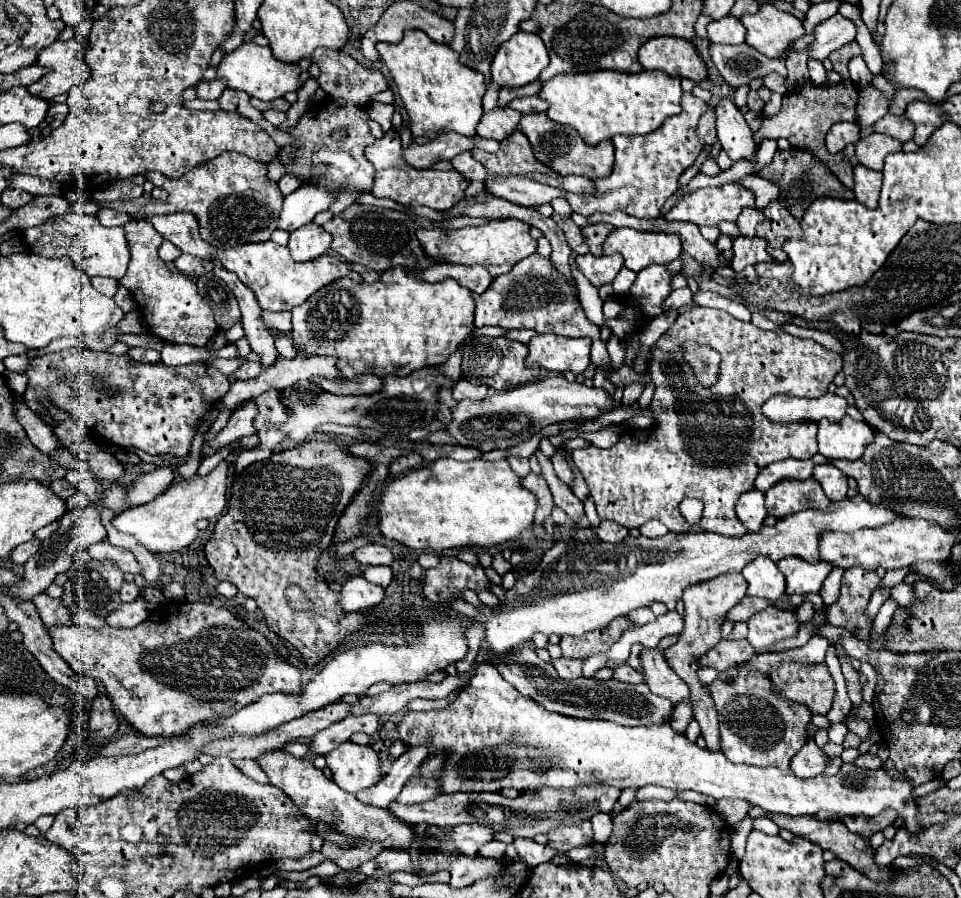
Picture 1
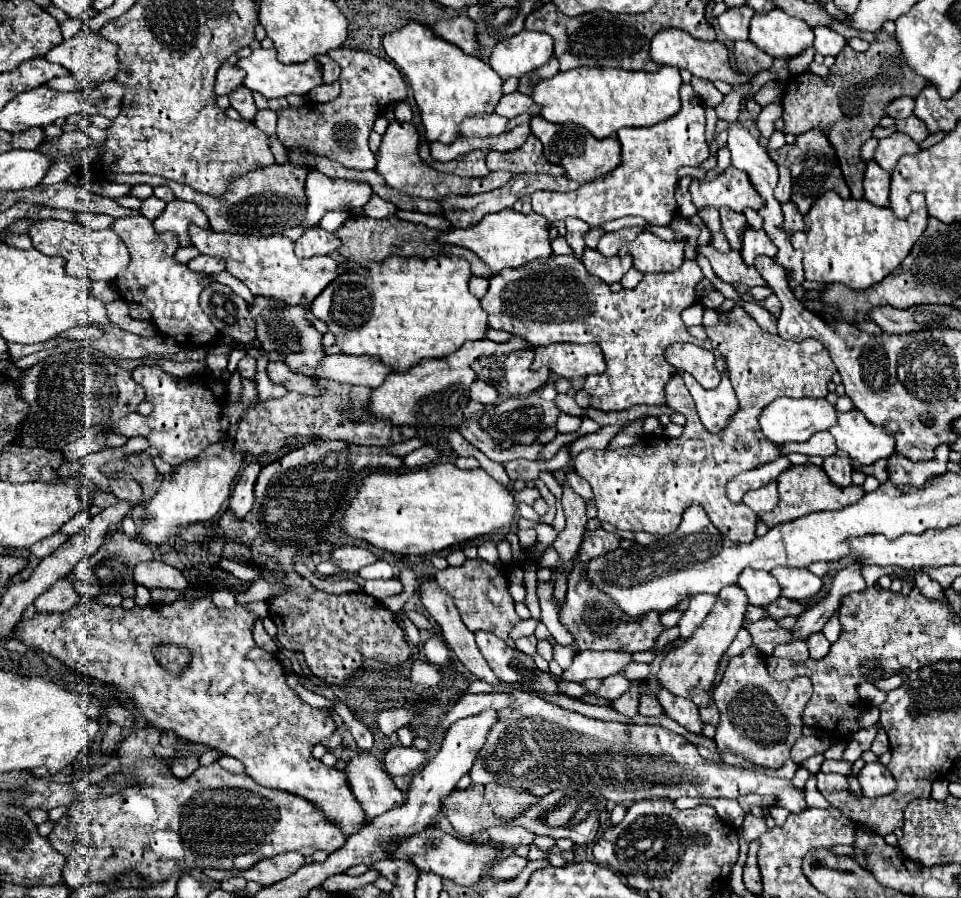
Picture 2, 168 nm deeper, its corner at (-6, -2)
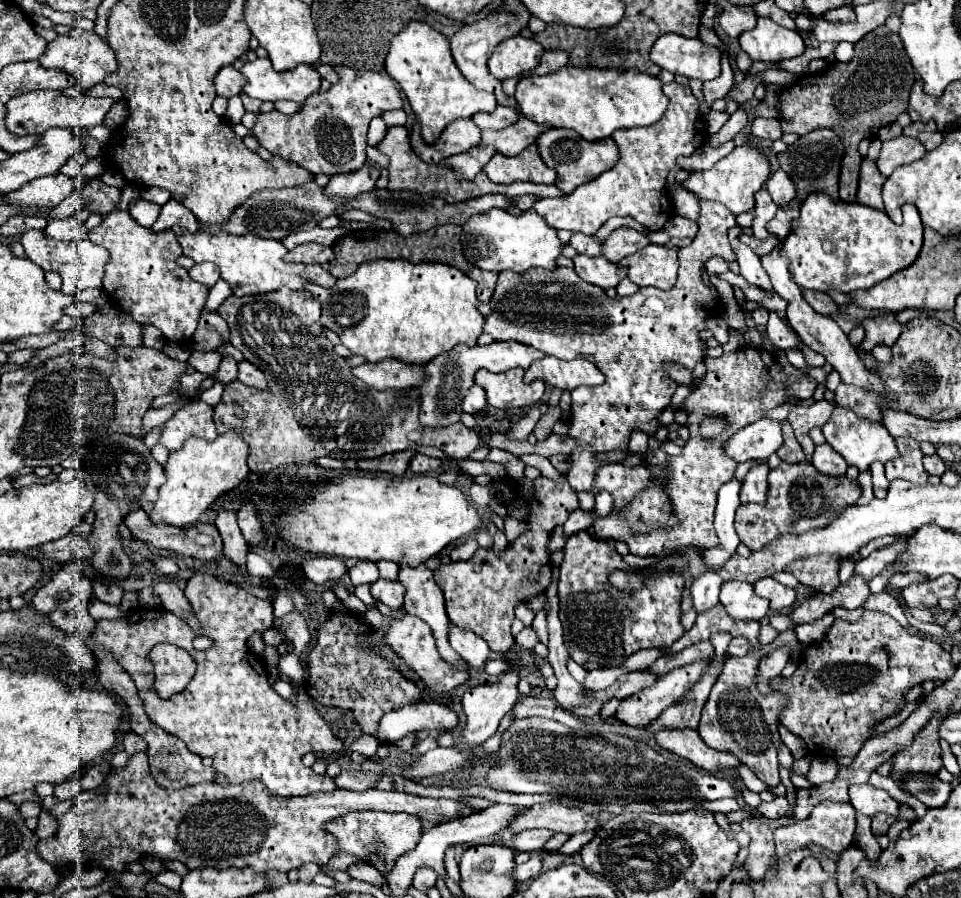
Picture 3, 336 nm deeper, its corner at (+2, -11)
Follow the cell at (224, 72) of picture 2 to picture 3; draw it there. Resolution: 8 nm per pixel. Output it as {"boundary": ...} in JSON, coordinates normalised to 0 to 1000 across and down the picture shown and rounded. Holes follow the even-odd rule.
{"boundary":[[[233,73],[227,82],[225,82],[225,105],[227,107],[233,107],[233,109],[239,109],[243,105],[250,105],[252,96],[254,96],[256,87],[252,85],[250,78],[246,78],[243,73]]]}

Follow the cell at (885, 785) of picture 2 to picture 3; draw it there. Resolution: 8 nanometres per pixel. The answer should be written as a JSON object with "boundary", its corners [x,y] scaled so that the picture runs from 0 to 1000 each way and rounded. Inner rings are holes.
{"boundary":[[[905,873],[887,875],[884,878],[884,895],[899,909],[909,909],[914,904],[920,904],[924,909],[934,909],[937,895],[920,880],[914,880]]]}

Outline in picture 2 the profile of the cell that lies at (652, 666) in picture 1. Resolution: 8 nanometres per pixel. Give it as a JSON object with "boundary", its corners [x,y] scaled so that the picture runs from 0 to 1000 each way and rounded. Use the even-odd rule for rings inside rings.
{"boundary":[[[687,763],[683,765],[683,778],[691,787],[691,794],[695,798],[706,803],[718,816],[730,816],[726,787],[720,781],[716,781],[714,776],[703,776],[701,772],[695,772],[695,767],[687,767]]]}

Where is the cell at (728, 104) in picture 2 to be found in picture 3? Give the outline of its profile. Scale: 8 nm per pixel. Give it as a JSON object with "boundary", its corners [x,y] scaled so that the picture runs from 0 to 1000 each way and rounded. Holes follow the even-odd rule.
{"boundary":[[[776,85],[772,94],[768,94],[764,100],[760,100],[760,107],[768,114],[768,116],[776,116],[785,109],[785,100],[787,96],[793,94],[791,85]]]}

